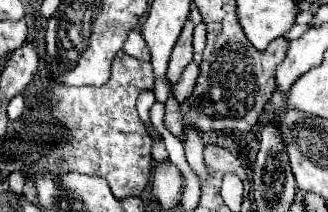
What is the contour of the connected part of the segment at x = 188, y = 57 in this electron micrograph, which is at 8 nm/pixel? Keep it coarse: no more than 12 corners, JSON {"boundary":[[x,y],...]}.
{"boundary":[[186,21],[174,49],[168,73],[172,85],[192,61],[192,31]]}

